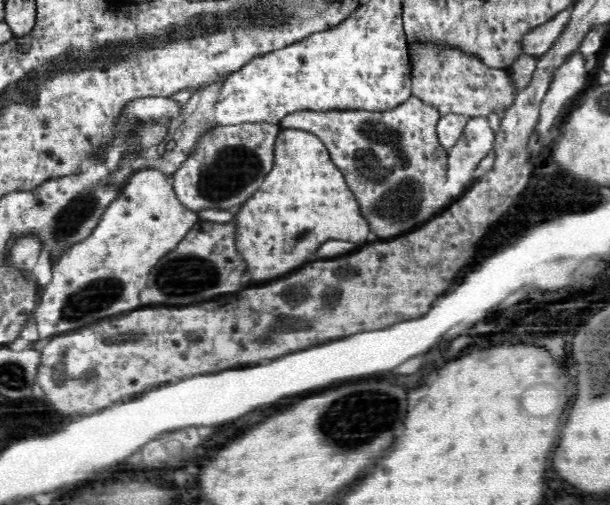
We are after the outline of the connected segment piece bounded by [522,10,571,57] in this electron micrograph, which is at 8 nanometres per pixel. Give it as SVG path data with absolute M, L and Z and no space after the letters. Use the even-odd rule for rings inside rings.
M570 10L558 12L548 22L534 28L522 38L524 54L539 57L546 54L570 22Z

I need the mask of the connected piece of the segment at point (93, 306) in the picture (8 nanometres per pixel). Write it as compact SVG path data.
M138 170L120 188L120 194L102 214L96 228L86 240L64 249L58 260L52 264L53 277L44 287L40 304L36 307L33 318L38 322L40 338L48 338L60 332L78 330L90 324L96 324L114 312L142 308L141 294L146 290L147 274L155 264L186 236L199 219L196 211L184 207L174 192L174 185L166 175L158 170Z

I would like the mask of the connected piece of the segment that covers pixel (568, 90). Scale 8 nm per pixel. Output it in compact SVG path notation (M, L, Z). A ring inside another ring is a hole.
M580 51L573 52L572 56L561 64L543 98L539 110L540 122L536 124L536 132L550 130L556 124L556 118L562 114L564 106L588 88L586 86L587 66L586 59L582 58Z

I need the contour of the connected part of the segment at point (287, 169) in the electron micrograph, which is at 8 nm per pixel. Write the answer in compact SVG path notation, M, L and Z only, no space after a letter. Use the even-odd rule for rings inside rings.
M282 128L277 136L274 152L274 168L252 198L236 208L233 220L235 228L238 228L237 248L248 263L252 280L290 274L294 268L301 268L302 264L314 259L316 250L326 240L345 240L356 243L359 247L365 245L370 230L368 221L361 214L360 201L349 188L345 176L330 158L329 149L320 138L304 130Z

